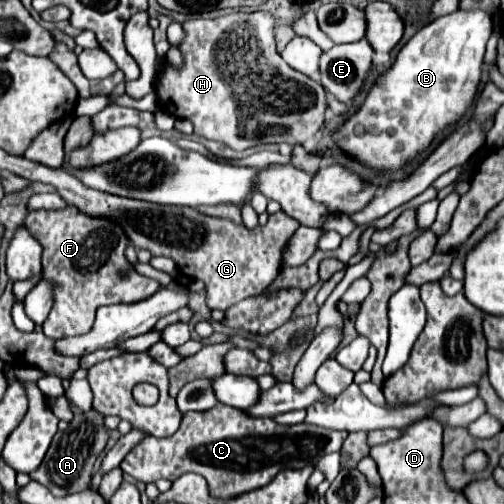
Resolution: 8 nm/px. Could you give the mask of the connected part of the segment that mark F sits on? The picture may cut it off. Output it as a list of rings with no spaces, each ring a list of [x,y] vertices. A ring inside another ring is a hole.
[[[73,207],[61,211],[31,211],[25,227],[43,247],[41,273],[43,281],[53,283],[53,309],[43,323],[43,333],[49,339],[83,335],[93,327],[93,317],[99,305],[131,303],[153,295],[159,283],[139,275],[125,259],[129,239],[117,225],[105,219],[85,217]]]

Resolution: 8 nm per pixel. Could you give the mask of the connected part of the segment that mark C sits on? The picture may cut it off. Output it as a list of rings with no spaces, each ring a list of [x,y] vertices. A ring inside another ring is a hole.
[[[215,405],[213,409],[205,413],[185,413],[181,427],[171,437],[147,437],[133,449],[125,461],[121,463],[123,473],[131,475],[137,481],[143,483],[155,483],[159,479],[175,481],[183,473],[199,473],[205,477],[209,485],[211,497],[217,499],[233,499],[243,493],[249,493],[253,489],[265,487],[279,471],[283,469],[301,469],[305,465],[315,465],[323,455],[339,451],[347,433],[345,431],[329,431],[329,429],[317,429],[313,425],[277,425],[273,419],[253,419],[247,417],[243,411],[233,409],[229,405]]]

